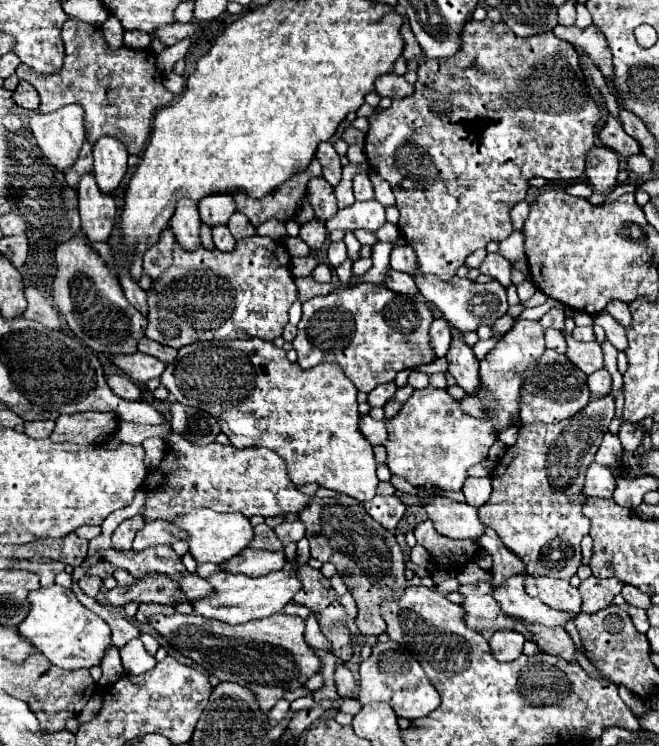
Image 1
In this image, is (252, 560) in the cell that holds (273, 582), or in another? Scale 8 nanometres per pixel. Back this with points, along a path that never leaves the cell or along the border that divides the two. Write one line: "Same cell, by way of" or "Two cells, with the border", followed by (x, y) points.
Two cells, with the border (224, 569), (228, 573), (241, 573), (250, 577), (261, 577), (268, 573), (283, 571), (284, 567), (287, 566), (287, 562), (289, 562)

